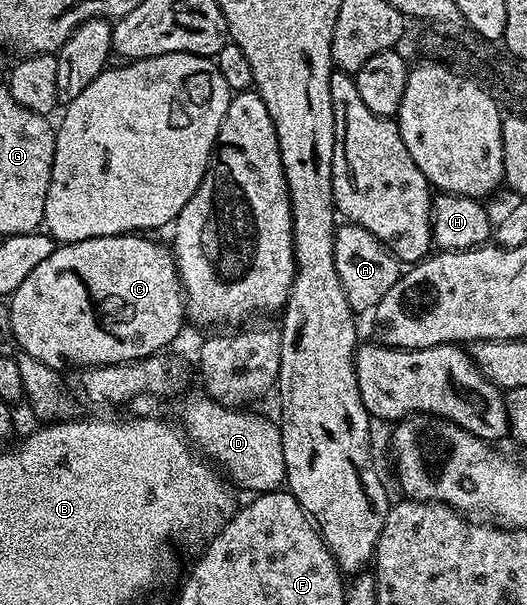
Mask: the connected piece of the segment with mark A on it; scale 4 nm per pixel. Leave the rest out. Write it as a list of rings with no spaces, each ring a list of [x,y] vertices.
[[[341,223],[333,230],[333,254],[335,255],[335,271],[339,275],[339,283],[343,283],[343,295],[347,295],[347,303],[354,314],[372,314],[373,310],[395,287],[397,278],[403,269],[393,252],[385,246],[375,235],[363,231],[363,227]]]

